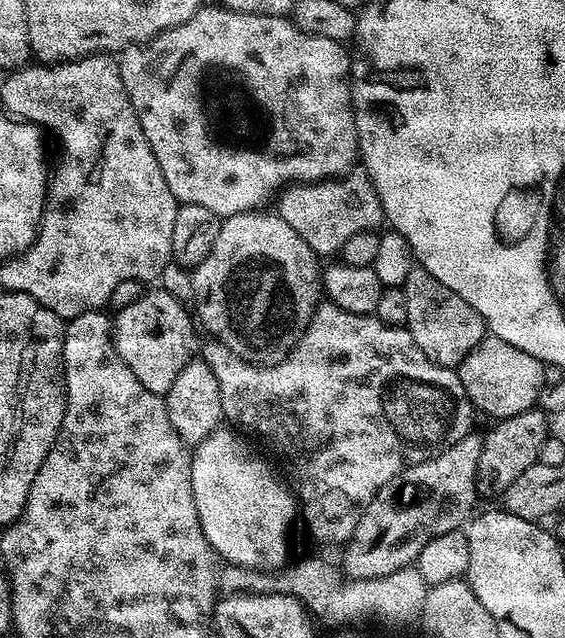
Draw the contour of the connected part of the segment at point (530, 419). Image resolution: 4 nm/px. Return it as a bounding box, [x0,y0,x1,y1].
[479,406,549,494]

